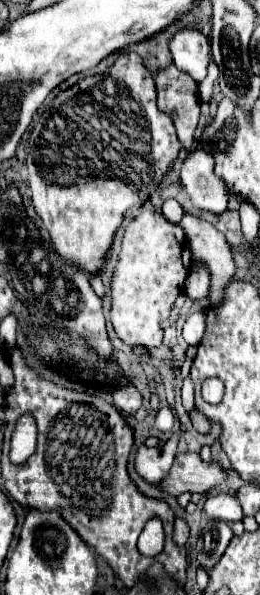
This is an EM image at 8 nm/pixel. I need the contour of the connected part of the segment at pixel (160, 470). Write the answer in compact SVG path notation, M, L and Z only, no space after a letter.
M182 431L173 434L173 437L162 446L162 448L148 448L142 446L136 454L136 470L142 478L146 478L152 484L162 482L166 474L170 474L170 466L174 464L176 458L176 448L178 448L178 438Z

